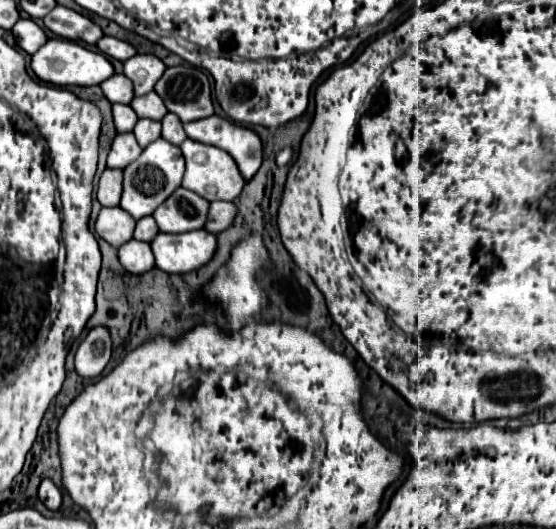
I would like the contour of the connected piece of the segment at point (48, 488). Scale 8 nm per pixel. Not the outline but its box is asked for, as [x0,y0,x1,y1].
[38,477,62,509]

